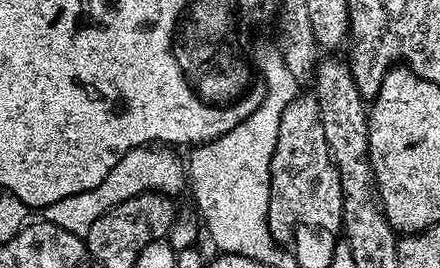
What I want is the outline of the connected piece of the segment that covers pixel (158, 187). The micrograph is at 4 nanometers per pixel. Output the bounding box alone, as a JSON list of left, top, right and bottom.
[49,147,185,235]

